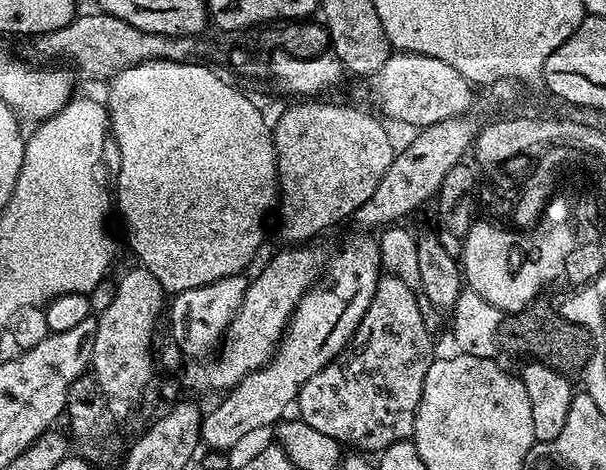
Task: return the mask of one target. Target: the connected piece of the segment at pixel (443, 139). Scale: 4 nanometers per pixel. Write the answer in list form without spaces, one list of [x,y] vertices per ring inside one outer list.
[[[466,114],[464,116],[456,116],[455,118],[447,118],[443,122],[435,122],[431,126],[420,129],[416,133],[417,136],[405,149],[398,151],[394,155],[391,166],[387,166],[387,174],[383,174],[383,178],[379,178],[379,186],[375,186],[375,194],[371,194],[371,198],[367,198],[367,202],[363,202],[363,206],[359,206],[359,210],[353,213],[351,220],[358,229],[373,230],[369,228],[384,229],[386,226],[396,225],[404,216],[409,216],[417,207],[423,205],[427,200],[432,201],[436,197],[439,186],[443,186],[443,178],[447,175],[447,170],[451,170],[451,166],[462,163],[466,159],[465,155],[470,155],[471,149],[477,140],[477,135],[483,127],[483,120],[474,114]]]

